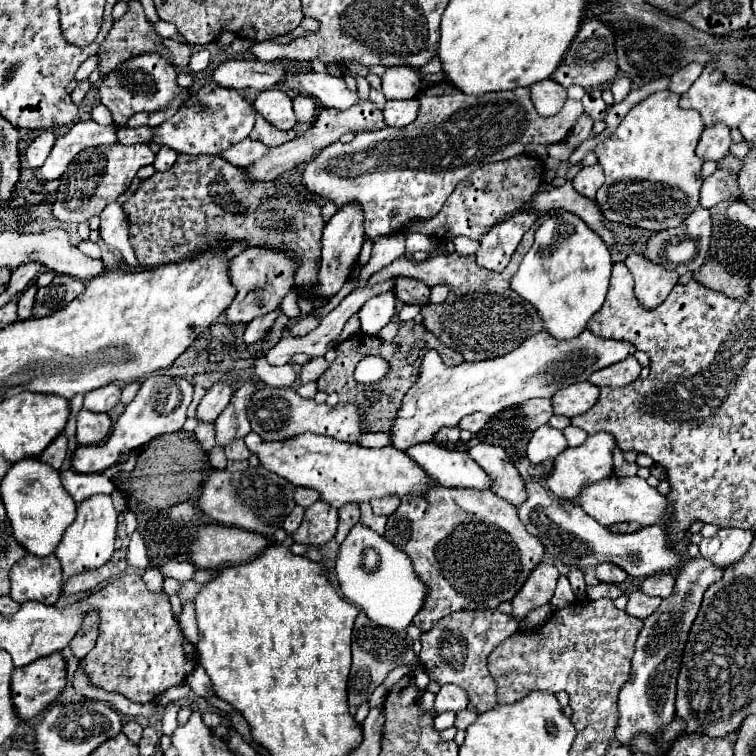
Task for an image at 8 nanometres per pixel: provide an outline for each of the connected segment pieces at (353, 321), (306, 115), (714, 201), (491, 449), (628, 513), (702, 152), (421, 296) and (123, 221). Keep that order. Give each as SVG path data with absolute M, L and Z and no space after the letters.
M353 315L347 323L345 323L345 327L343 327L343 331L341 334L332 341L334 345L339 344L340 342L347 339L347 337L351 337L351 335L355 335L359 331L359 317L357 315Z
M301 93L295 95L293 97L293 109L295 109L299 123L309 123L313 119L315 105L313 105L313 99L309 95L301 95Z
M717 167L717 171L703 181L701 207L703 209L711 209L711 207L715 207L719 203L729 201L729 197L731 197L731 201L739 201L741 199L737 173L733 173L731 169Z
M479 443L469 449L469 455L491 475L493 493L507 499L515 507L521 507L527 501L525 481L511 463L509 455L499 445Z
M607 477L601 479L597 483L587 485L581 493L579 493L579 505L585 509L587 515L591 515L595 521L599 521L601 525L609 527L613 523L621 523L621 521L635 521L641 527L647 525L667 525L667 515L665 515L665 507L667 507L667 499L665 495L661 495L655 487L651 487L645 479L641 477Z
M715 123L703 129L699 145L697 145L697 155L703 157L705 161L717 163L729 151L729 145L731 145L731 135L727 125Z
M397 277L397 285L395 285L395 295L403 301L403 303L409 303L409 305L427 305L429 303L429 295L431 295L431 289L417 281L417 279L409 279L409 277Z
M111 203L103 209L103 213L99 215L101 217L101 239L121 251L123 255L123 261L129 265L129 267L139 267L137 263L137 257L129 245L129 221L127 221L127 215L123 211L123 207L119 203Z

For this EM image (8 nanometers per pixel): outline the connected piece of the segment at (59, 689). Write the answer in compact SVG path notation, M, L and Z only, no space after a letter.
M61 653L41 657L29 663L27 667L19 667L17 671L13 671L11 673L11 699L15 705L17 717L23 721L29 721L37 717L39 713L43 713L49 705L53 705L65 689L65 677L67 677L67 669L65 669L65 659Z

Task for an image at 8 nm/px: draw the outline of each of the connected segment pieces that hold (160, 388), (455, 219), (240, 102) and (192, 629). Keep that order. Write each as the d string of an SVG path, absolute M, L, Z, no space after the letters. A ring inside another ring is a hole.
M171 375L147 377L143 381L137 397L125 407L125 411L113 425L107 443L91 445L91 447L77 447L77 451L73 453L73 461L71 461L73 469L77 473L101 473L107 467L115 465L119 455L133 453L159 435L179 431L187 419L187 409L191 405L191 397L193 397L193 383L189 383L187 379L185 379L185 383L181 383L181 379L183 377L171 377ZM87 459L89 459L89 465L87 465Z
M519 155L507 161L483 165L475 169L467 179L463 179L455 191L449 195L441 213L429 221L415 221L405 229L405 235L419 231L425 235L433 235L437 239L453 239L457 235L465 235L471 239L479 239L487 229L497 225L515 213L521 205L525 205L539 189L543 181L543 161L535 161L535 157Z
M211 83L201 87L195 95L191 95L191 99L185 105L181 105L171 119L157 125L153 129L151 141L157 145L171 147L177 153L219 155L223 149L229 149L231 145L245 139L251 133L253 125L255 125L253 101L239 95L235 89L225 89Z
M185 603L183 605L183 615L179 617L179 625L181 625L181 631L183 631L185 639L189 643L197 645L199 631L197 631L197 619L195 619L195 607L193 607L193 603Z

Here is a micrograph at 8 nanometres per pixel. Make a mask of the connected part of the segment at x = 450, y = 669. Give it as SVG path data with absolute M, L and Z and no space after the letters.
M497 609L487 611L459 611L443 617L435 629L423 633L421 637L421 665L431 679L445 683L455 683L463 687L469 695L469 703L477 713L485 713L497 705L497 685L487 671L489 653L511 633L519 629L519 621L513 615L505 615Z

